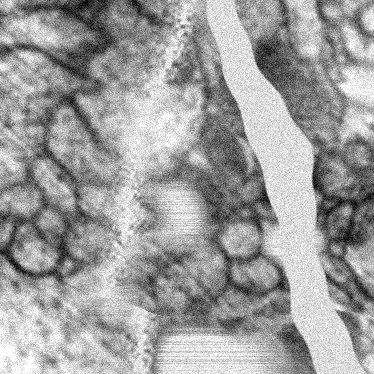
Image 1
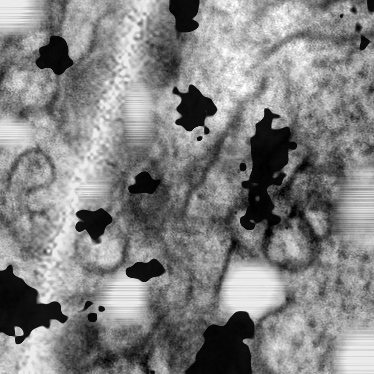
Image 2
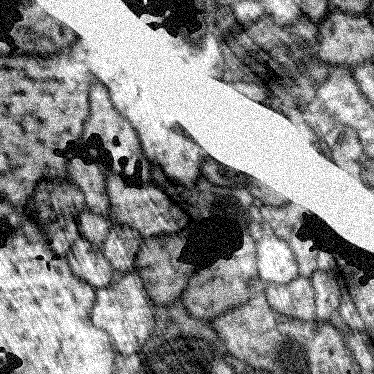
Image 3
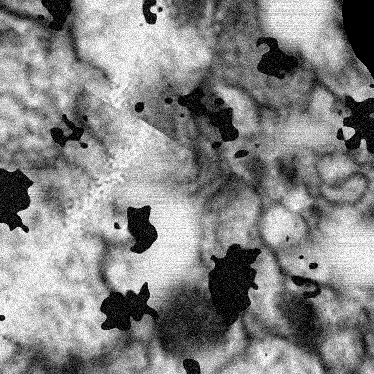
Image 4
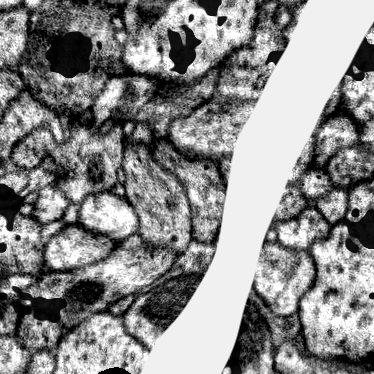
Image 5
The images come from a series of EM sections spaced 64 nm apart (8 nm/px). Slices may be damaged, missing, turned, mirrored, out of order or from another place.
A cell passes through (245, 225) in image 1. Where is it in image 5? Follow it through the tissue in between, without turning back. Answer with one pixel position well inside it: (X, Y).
(107, 214)

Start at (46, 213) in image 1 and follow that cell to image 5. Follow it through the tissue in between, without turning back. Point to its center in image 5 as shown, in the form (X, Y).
(314, 183)

